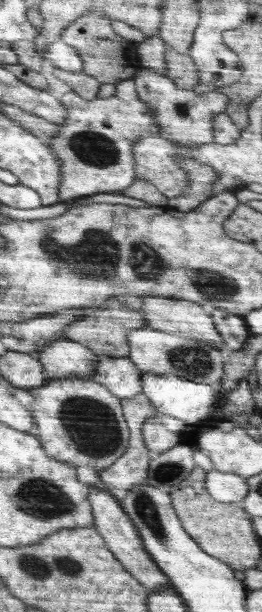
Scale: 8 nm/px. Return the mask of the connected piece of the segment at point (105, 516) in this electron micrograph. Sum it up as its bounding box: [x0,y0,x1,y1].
[89,486,171,592]

